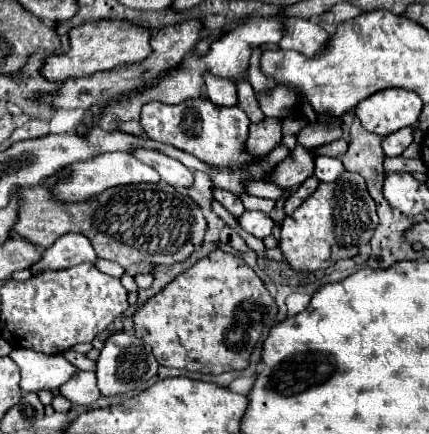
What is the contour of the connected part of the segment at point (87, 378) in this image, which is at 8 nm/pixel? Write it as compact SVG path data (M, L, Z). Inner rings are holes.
M75 371L75 377L59 389L73 405L93 405L99 397L97 381L95 381L95 371Z

